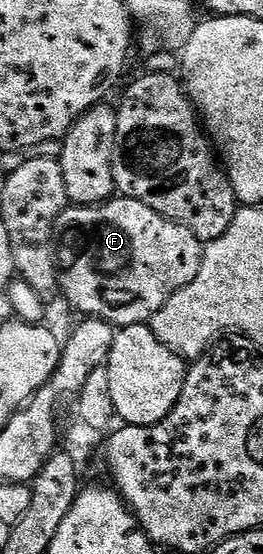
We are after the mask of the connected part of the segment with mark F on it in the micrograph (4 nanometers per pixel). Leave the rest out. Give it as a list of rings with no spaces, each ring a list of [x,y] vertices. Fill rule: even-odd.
[[[115,196],[109,202],[99,202],[96,206],[75,206],[71,205],[58,218],[57,225],[62,226],[66,230],[79,230],[86,237],[86,247],[82,250],[82,255],[71,264],[70,267],[65,267],[64,273],[60,278],[60,294],[61,297],[66,297],[70,301],[70,306],[74,310],[79,310],[87,319],[100,322],[109,322],[115,328],[123,326],[141,326],[149,323],[151,318],[156,316],[156,312],[160,312],[160,308],[164,308],[164,304],[173,294],[180,292],[180,288],[184,288],[188,284],[192,284],[192,280],[196,280],[196,276],[200,272],[200,264],[202,263],[202,252],[204,243],[194,235],[188,228],[184,228],[180,222],[173,222],[171,218],[165,218],[164,215],[158,214],[152,208],[148,208],[148,204],[140,204],[140,200],[132,200]]]

